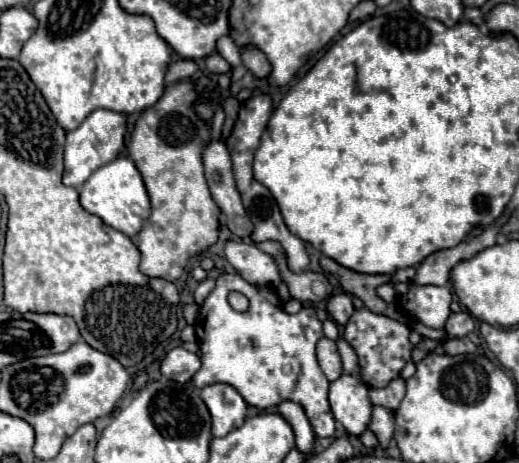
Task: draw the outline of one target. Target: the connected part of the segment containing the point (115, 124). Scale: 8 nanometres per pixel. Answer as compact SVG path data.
M95 110L91 112L85 122L77 128L67 132L67 144L65 144L65 172L63 172L63 184L79 188L99 166L115 160L123 150L125 140L125 116L111 112L111 110Z

